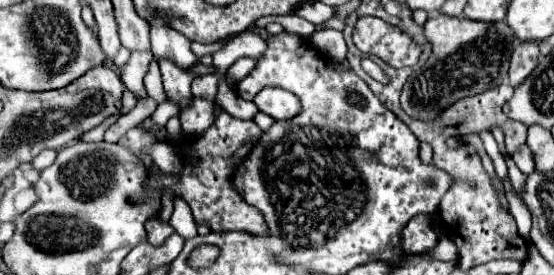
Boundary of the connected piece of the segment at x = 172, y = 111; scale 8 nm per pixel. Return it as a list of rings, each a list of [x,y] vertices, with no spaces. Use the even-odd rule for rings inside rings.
[[[164,102],[158,104],[155,112],[151,115],[152,120],[165,127],[167,121],[175,115],[178,115],[180,111],[179,106],[174,102]]]

